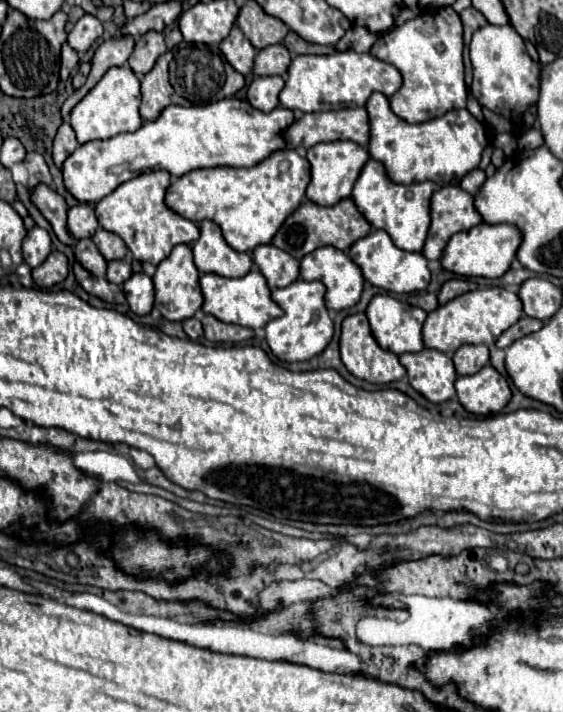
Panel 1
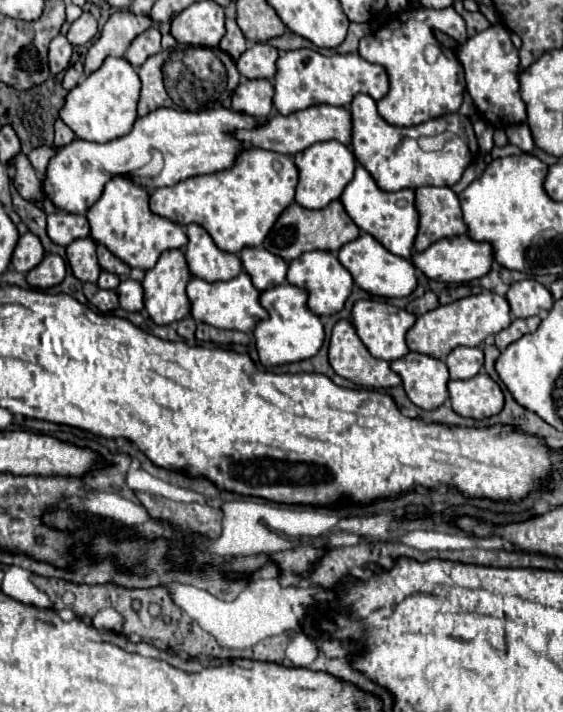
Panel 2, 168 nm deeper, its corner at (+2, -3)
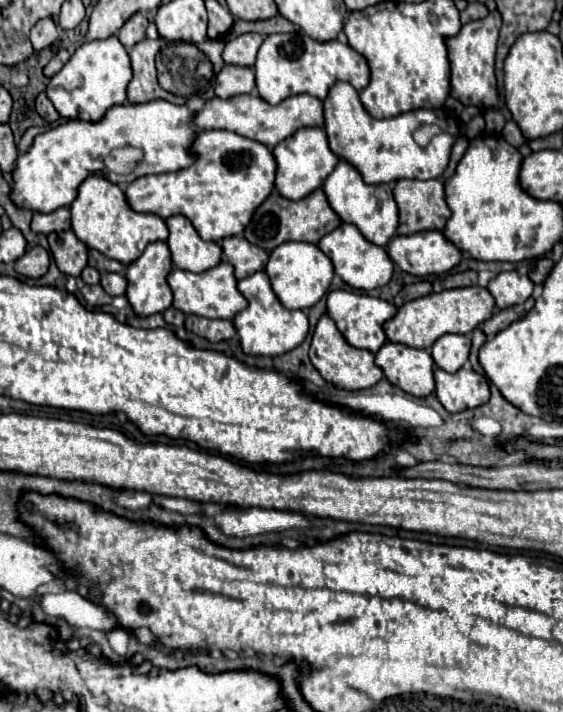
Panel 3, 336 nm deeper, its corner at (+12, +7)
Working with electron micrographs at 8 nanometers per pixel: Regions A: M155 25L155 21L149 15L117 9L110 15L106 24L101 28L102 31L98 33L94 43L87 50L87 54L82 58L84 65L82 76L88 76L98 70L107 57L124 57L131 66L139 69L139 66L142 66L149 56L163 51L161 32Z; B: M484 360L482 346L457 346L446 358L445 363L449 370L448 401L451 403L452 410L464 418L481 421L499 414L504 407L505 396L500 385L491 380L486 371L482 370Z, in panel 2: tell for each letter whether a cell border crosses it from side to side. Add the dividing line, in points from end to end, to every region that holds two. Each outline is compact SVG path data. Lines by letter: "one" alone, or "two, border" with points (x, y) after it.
A: two, border (154, 27), (151, 26), (142, 31), (129, 44), (123, 56)
B: two, border (482, 370), (467, 379), (449, 379)

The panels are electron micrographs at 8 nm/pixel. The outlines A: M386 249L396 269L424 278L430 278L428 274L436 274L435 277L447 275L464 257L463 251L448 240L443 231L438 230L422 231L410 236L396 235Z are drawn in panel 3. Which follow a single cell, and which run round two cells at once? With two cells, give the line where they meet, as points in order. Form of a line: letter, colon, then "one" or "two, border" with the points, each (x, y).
A: one

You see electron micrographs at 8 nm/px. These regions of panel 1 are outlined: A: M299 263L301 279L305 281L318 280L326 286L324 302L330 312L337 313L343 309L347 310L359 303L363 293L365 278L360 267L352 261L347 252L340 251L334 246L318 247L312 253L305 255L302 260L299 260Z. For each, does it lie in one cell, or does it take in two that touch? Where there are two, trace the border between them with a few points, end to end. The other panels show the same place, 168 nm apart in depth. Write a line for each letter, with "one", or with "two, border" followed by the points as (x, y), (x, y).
A: one

